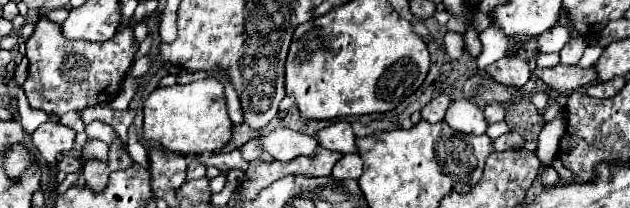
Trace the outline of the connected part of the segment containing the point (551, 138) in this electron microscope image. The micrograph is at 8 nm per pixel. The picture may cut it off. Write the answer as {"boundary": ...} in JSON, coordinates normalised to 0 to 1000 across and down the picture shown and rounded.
{"boundary":[[[887,548],[881,577],[868,587],[856,644],[856,673],[852,673],[852,760],[862,798],[875,788],[878,760],[884,750],[884,721],[887,721],[887,673],[894,654],[894,615],[897,615],[897,567],[894,548]]]}

